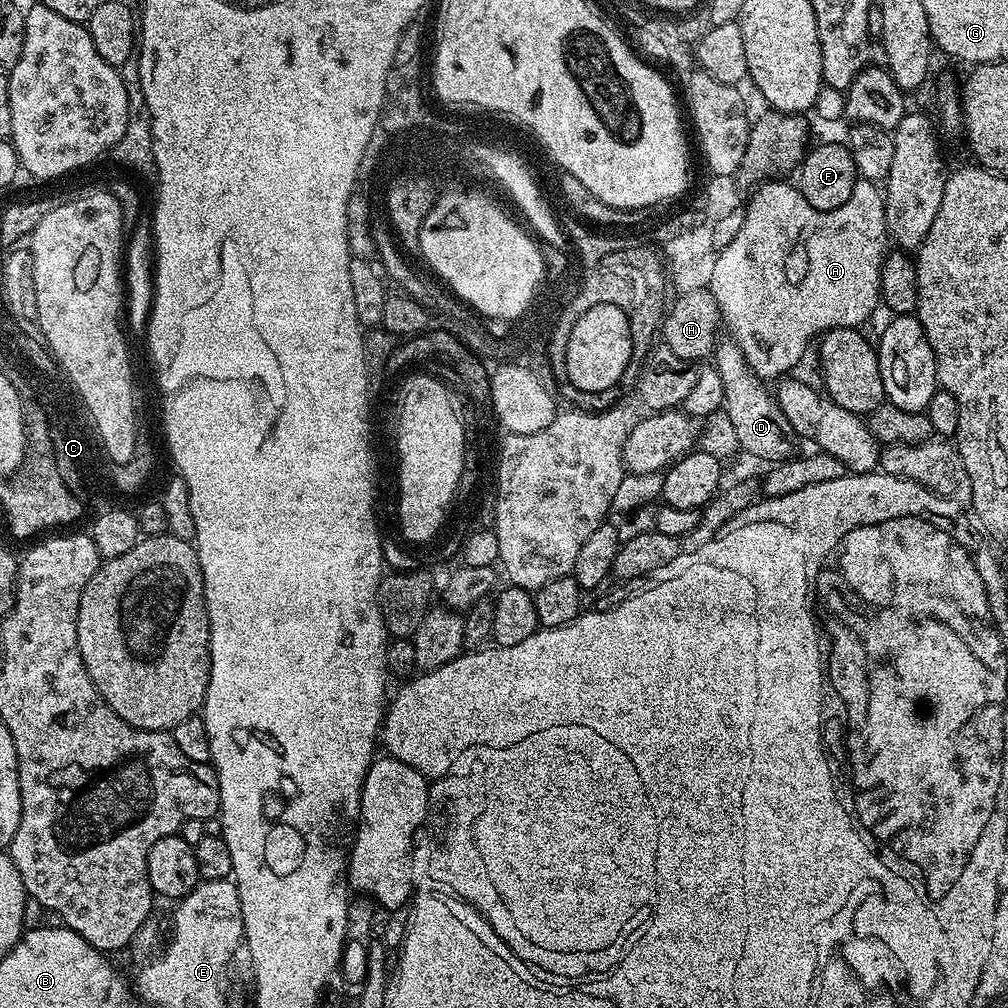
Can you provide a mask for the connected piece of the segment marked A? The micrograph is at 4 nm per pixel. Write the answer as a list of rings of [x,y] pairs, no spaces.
[[[863,178],[857,179],[850,198],[846,198],[846,202],[842,206],[838,206],[838,210],[830,210],[829,212],[814,210],[814,206],[810,206],[810,202],[806,202],[806,198],[799,190],[792,190],[792,192],[756,192],[753,194],[748,208],[743,209],[744,221],[738,230],[738,234],[734,234],[734,242],[730,242],[730,246],[726,246],[717,254],[710,291],[717,302],[717,306],[720,307],[723,323],[725,325],[728,323],[728,328],[732,331],[729,332],[731,339],[735,340],[736,345],[742,350],[742,354],[754,375],[759,376],[765,382],[787,377],[791,373],[788,371],[803,358],[804,351],[807,350],[808,343],[812,339],[815,341],[832,328],[859,329],[863,326],[862,324],[871,318],[876,304],[878,308],[882,300],[880,294],[880,268],[884,265],[886,249],[890,244],[884,207],[885,193],[873,181]]]

